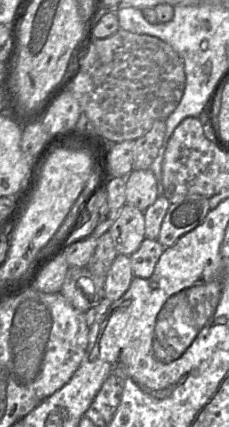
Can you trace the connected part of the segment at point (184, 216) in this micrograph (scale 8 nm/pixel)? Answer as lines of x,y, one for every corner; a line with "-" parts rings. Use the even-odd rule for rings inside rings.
201,195
175,196
171,199
157,240
166,248
196,228
210,210
209,198

